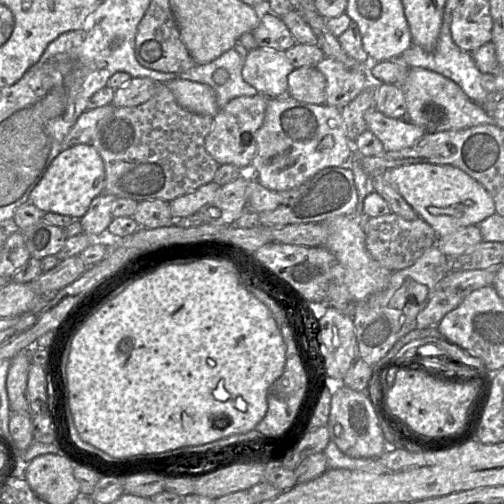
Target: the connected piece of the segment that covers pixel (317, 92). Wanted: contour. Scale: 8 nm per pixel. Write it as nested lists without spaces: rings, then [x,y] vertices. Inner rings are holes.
[[[314,66],[295,68],[288,76],[287,96],[310,103],[326,104],[326,78]]]

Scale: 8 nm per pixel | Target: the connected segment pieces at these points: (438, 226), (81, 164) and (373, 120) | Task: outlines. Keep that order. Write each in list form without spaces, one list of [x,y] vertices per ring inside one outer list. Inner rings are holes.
[[[417,163],[389,168],[385,180],[427,222],[437,237],[447,236],[460,228],[478,225],[496,213],[493,198],[475,179],[461,169],[444,164]]]
[[[78,144],[62,150],[51,162],[41,181],[30,193],[30,203],[43,213],[53,212],[81,219],[92,200],[104,192],[104,163],[92,144]]]
[[[375,107],[364,113],[367,129],[383,144],[384,151],[399,151],[413,146],[427,132],[408,118],[387,117]]]

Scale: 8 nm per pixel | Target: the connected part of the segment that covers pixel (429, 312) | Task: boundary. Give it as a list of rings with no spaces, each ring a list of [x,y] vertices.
[[[499,266],[447,274],[437,284],[426,307],[418,314],[417,328],[437,326],[441,319],[458,307],[471,292],[492,285]]]

